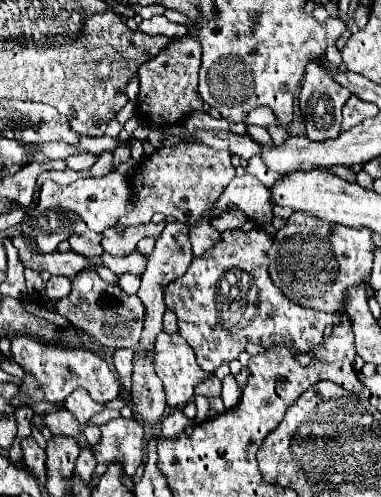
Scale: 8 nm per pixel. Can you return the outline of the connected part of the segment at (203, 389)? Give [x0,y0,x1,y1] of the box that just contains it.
[195,377,221,397]

